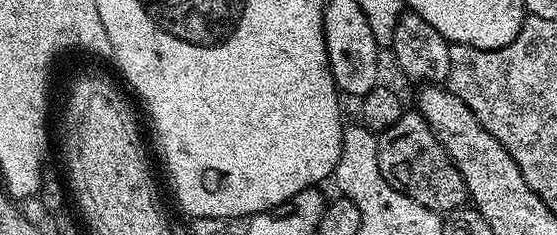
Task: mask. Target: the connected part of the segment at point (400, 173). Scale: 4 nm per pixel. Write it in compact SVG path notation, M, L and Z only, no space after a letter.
M405 112L401 120L378 135L378 139L377 168L381 168L381 176L385 176L394 190L400 190L405 196L417 200L417 204L434 210L440 216L460 209L468 201L467 185L461 172L457 172L453 160L422 114Z

